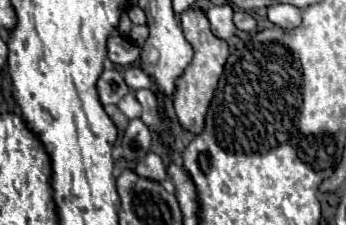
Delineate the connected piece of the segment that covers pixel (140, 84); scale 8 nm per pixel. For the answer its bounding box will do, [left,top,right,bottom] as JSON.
[124,68,152,90]

